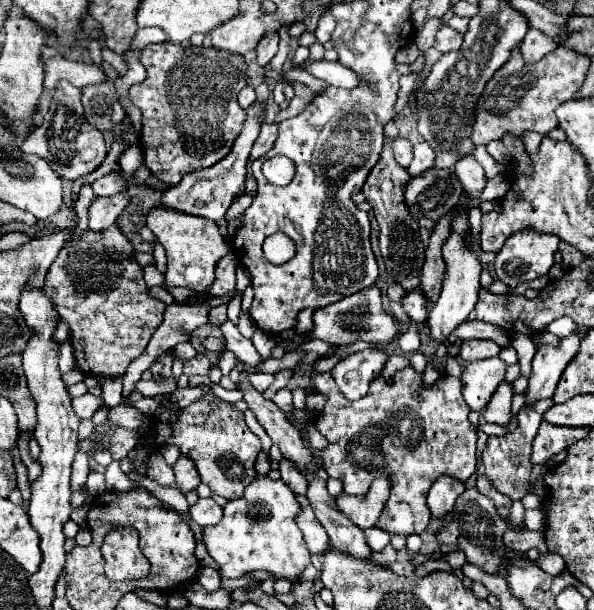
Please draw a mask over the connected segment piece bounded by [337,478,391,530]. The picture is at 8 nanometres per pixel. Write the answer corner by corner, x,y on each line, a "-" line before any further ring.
377,478
373,480
369,492
365,496
349,496
349,494
341,494
337,496
337,504
339,510
343,510
343,514
347,514
347,518
351,518
351,522
355,522
359,528
371,528
377,524
381,510
387,504
391,492
391,480
389,478

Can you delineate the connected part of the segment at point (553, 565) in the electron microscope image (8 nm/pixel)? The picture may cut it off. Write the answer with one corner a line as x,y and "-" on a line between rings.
549,554
549,556
539,556
539,562
547,560
547,564
543,562
543,570
547,570
549,574
559,574
565,568
565,560
559,554

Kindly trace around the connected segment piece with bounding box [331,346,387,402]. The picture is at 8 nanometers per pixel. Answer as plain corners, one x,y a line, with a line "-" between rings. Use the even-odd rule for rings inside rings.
367,348
363,352
355,352
345,360
339,360
331,370
333,378
341,394
349,402
357,402
367,394
369,382
379,376
387,362
387,352
383,348

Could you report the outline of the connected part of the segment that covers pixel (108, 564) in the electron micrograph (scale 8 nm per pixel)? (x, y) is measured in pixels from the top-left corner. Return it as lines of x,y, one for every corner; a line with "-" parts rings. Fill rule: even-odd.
131,528
111,530
103,542
105,574
111,580
135,580
143,578
149,570
149,562
139,550
137,532

